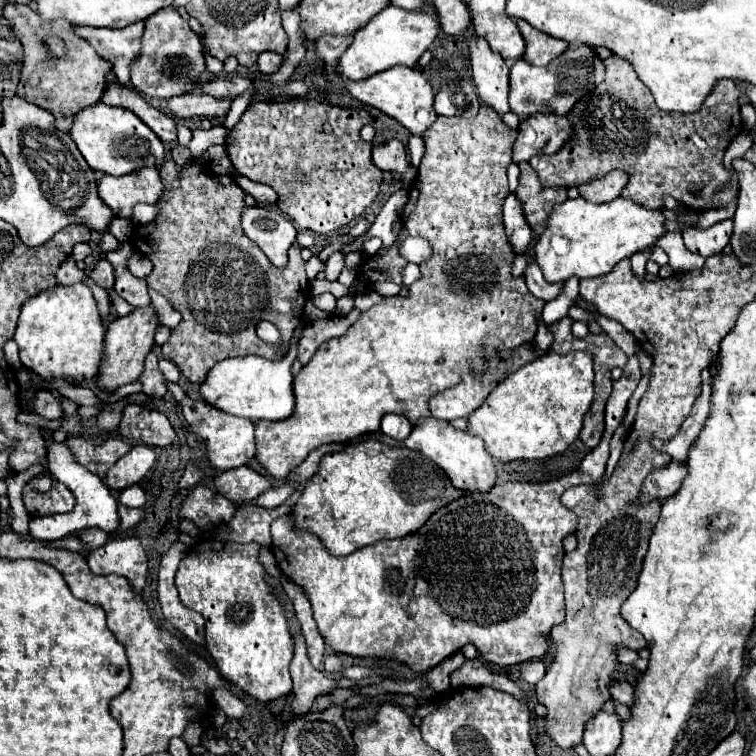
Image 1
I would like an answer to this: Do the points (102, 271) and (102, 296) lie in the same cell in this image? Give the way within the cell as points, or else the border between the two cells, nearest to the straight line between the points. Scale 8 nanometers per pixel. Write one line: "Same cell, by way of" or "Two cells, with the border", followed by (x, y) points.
Two cells, with the border (87, 280), (90, 280), (92, 281), (92, 283), (95, 283), (98, 287), (104, 288), (105, 290), (109, 291)

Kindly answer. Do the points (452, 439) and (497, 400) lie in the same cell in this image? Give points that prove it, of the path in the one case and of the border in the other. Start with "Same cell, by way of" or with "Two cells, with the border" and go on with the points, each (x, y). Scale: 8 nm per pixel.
Two cells, with the border (467, 431), (469, 434), (471, 434), (471, 436), (478, 436), (483, 439), (485, 450), (487, 450), (487, 452), (495, 459), (495, 461)

